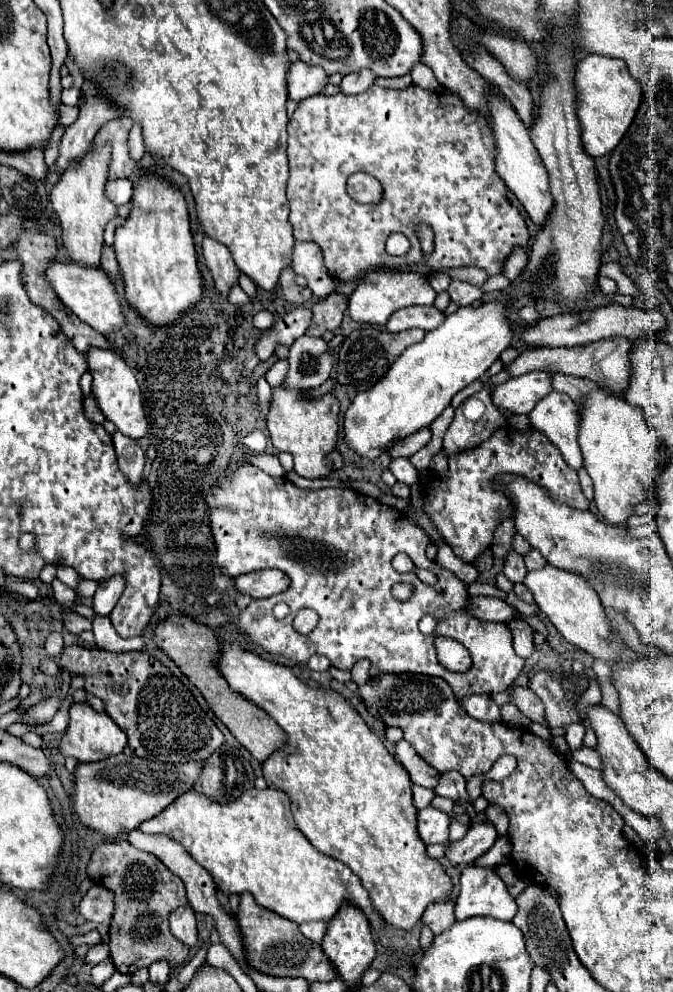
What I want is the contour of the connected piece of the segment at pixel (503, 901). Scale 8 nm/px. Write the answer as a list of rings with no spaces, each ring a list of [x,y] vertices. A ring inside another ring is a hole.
[[[470,864],[462,870],[460,894],[456,898],[454,912],[456,920],[466,920],[472,916],[512,920],[516,916],[516,902],[494,868]]]

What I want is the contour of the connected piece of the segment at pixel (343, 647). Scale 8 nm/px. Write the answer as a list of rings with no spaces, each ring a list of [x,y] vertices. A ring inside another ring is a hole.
[[[238,462],[238,468],[228,474],[216,478],[216,482],[210,486],[210,494],[204,498],[208,508],[208,522],[216,546],[216,558],[218,568],[222,574],[246,574],[262,568],[278,568],[290,578],[290,586],[284,594],[272,596],[270,602],[256,602],[252,600],[246,610],[242,610],[236,618],[230,620],[230,624],[236,628],[238,634],[248,638],[252,644],[260,646],[262,650],[286,656],[294,660],[296,664],[306,664],[306,656],[310,654],[322,654],[330,660],[334,668],[340,670],[352,670],[352,666],[368,658],[372,662],[370,666],[370,678],[376,678],[378,674],[426,674],[426,676],[438,676],[444,678],[456,694],[456,700],[470,694],[496,694],[504,692],[522,672],[524,658],[518,658],[512,648],[512,632],[506,624],[490,624],[482,622],[478,618],[472,618],[466,614],[466,608],[470,604],[468,588],[462,580],[458,580],[450,570],[440,568],[436,562],[428,560],[426,546],[430,544],[430,538],[424,534],[422,528],[410,524],[406,514],[396,508],[386,508],[384,504],[376,502],[370,496],[362,496],[354,490],[344,488],[322,488],[322,490],[300,490],[292,482],[268,476],[266,472],[246,464]],[[404,552],[416,568],[432,570],[438,576],[438,586],[426,586],[418,580],[416,572],[396,572],[392,568],[392,558],[396,554]],[[404,582],[412,584],[414,592],[406,602],[400,602],[392,596],[392,586]],[[278,602],[286,602],[290,606],[290,612],[284,620],[276,620],[272,614],[272,608]],[[300,608],[314,608],[320,616],[318,626],[302,636],[292,628],[292,618]],[[422,616],[434,616],[438,620],[436,634],[454,638],[462,642],[474,664],[468,670],[468,674],[456,674],[442,668],[436,660],[436,648],[434,648],[434,634],[424,636],[418,630],[418,622]]]

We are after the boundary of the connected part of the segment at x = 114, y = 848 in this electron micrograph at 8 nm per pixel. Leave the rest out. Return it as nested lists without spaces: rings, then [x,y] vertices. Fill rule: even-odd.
[[[126,840],[100,842],[92,852],[88,874],[90,874],[92,880],[102,882],[108,890],[114,892],[116,908],[114,908],[114,916],[112,916],[112,922],[110,922],[110,958],[112,958],[114,966],[118,968],[118,972],[132,974],[140,968],[148,968],[156,960],[168,960],[170,966],[178,966],[178,964],[186,962],[186,956],[188,956],[190,948],[186,944],[178,942],[170,934],[170,928],[168,928],[168,916],[176,908],[188,904],[186,890],[184,890],[182,880],[178,876],[174,876],[154,854],[136,850]]]

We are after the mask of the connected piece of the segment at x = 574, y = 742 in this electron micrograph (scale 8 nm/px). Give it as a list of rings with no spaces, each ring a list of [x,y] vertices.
[[[580,722],[578,724],[570,724],[566,728],[566,740],[568,740],[570,750],[582,748],[582,738],[584,738],[584,726]]]

